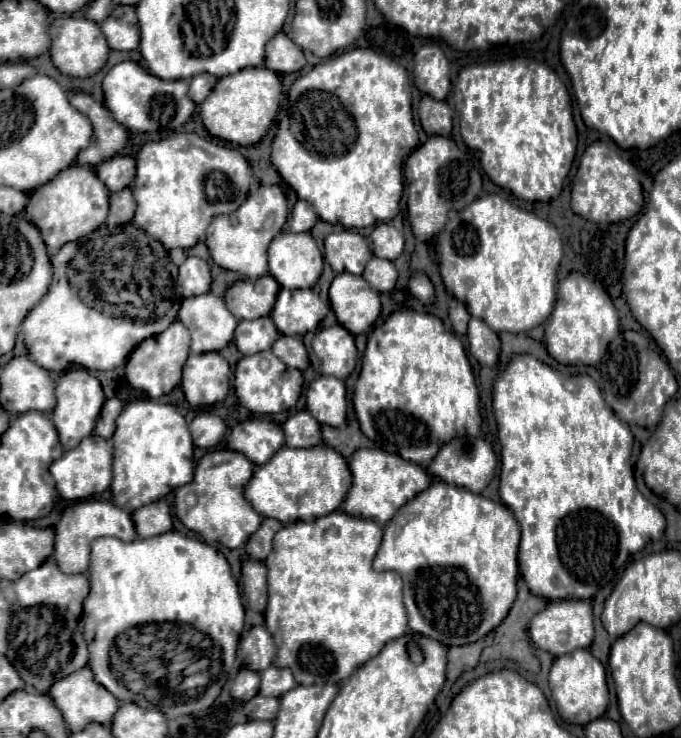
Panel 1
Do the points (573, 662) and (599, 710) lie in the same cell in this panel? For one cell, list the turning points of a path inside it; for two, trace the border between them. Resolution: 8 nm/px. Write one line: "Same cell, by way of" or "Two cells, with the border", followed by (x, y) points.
Same cell, by way of (596, 710)

